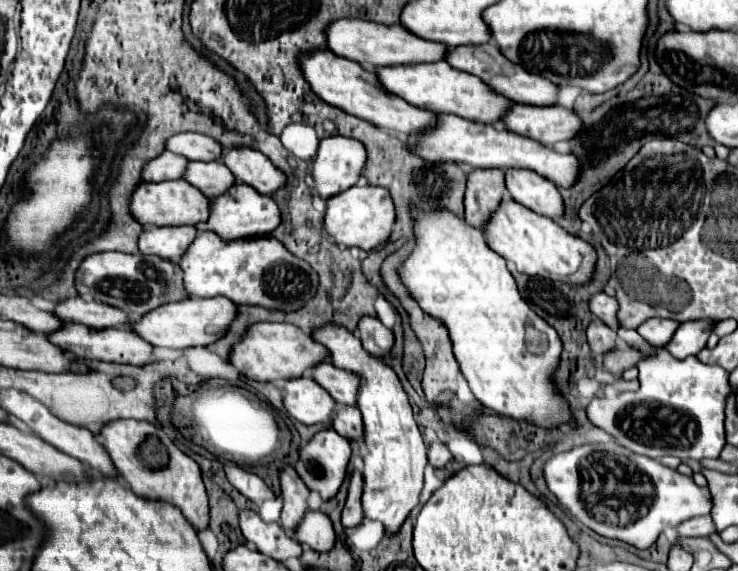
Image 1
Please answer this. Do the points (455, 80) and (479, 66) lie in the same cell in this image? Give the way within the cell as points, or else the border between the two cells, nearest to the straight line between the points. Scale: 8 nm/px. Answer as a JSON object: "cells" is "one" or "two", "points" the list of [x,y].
{"cells":"two","points":[[443,59],[452,68],[477,76],[486,86],[489,86],[489,89],[492,89],[500,96],[504,96],[511,103]]}

